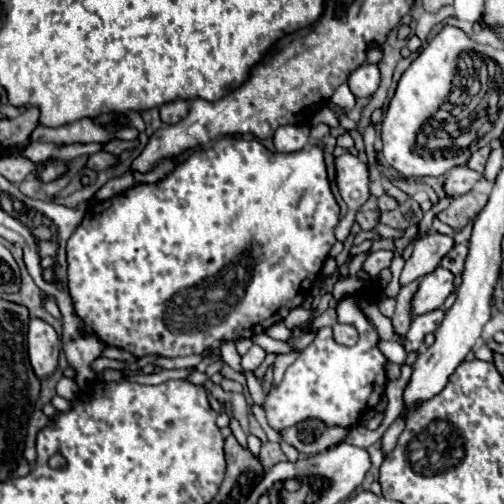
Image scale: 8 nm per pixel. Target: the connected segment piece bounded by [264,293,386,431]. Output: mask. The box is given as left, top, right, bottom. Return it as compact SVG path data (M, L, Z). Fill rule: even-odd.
M368 293L348 295L338 301L336 313L340 323L348 323L358 329L358 343L354 347L338 345L332 337L332 327L316 329L314 341L300 351L296 361L286 369L280 385L272 387L266 395L268 425L276 431L296 425L302 419L316 417L326 425L354 427L362 413L376 405L386 385L386 357L378 349L380 335L362 309L362 299L370 299Z

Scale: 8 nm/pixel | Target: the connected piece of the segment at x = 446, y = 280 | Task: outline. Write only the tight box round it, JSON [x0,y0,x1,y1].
[412,267,454,315]

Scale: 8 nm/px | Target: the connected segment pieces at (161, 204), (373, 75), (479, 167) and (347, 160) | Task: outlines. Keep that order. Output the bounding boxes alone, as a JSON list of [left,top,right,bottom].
[[68,137,340,357],[348,65,380,97],[468,145,492,173],[336,153,370,213]]

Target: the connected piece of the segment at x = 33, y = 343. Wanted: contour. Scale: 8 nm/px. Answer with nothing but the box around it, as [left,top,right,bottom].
[28,317,60,379]

